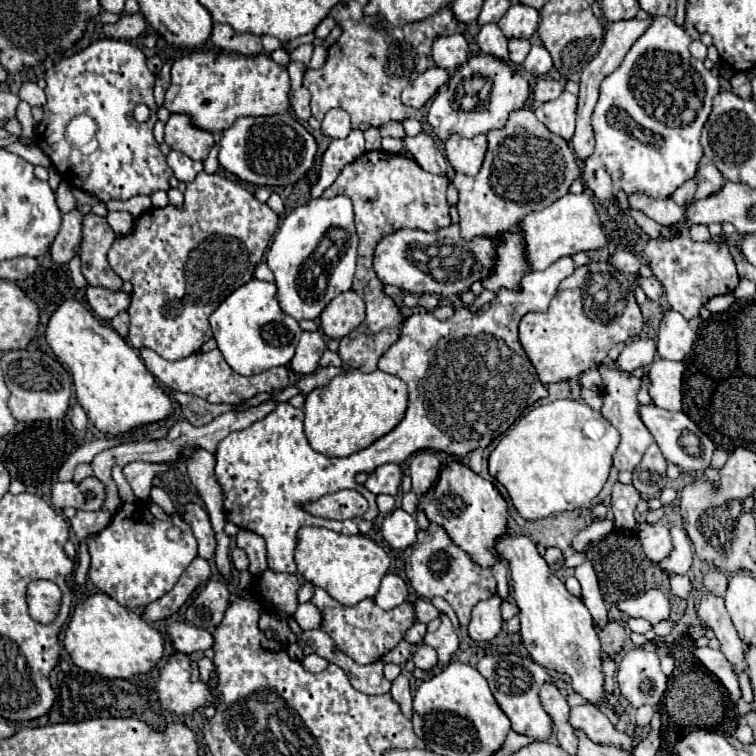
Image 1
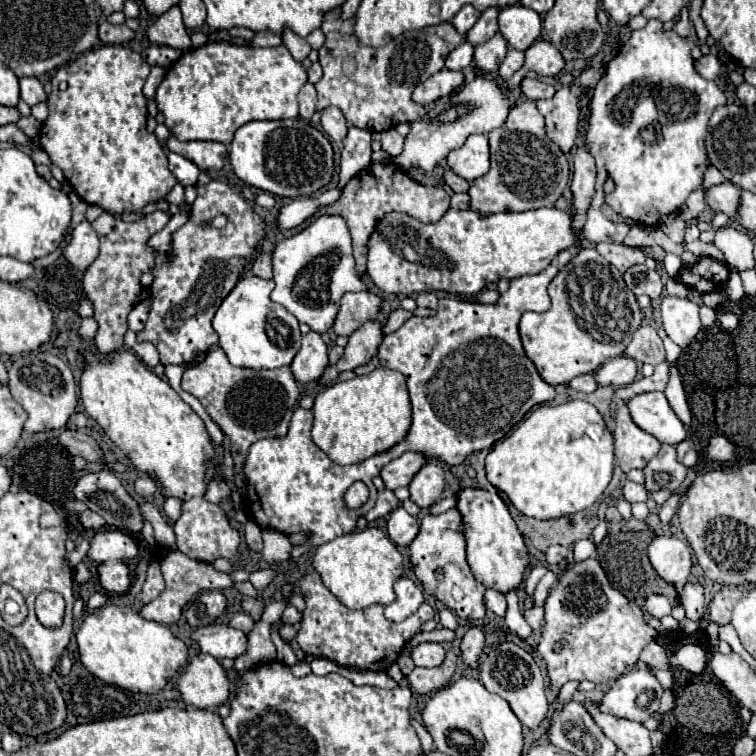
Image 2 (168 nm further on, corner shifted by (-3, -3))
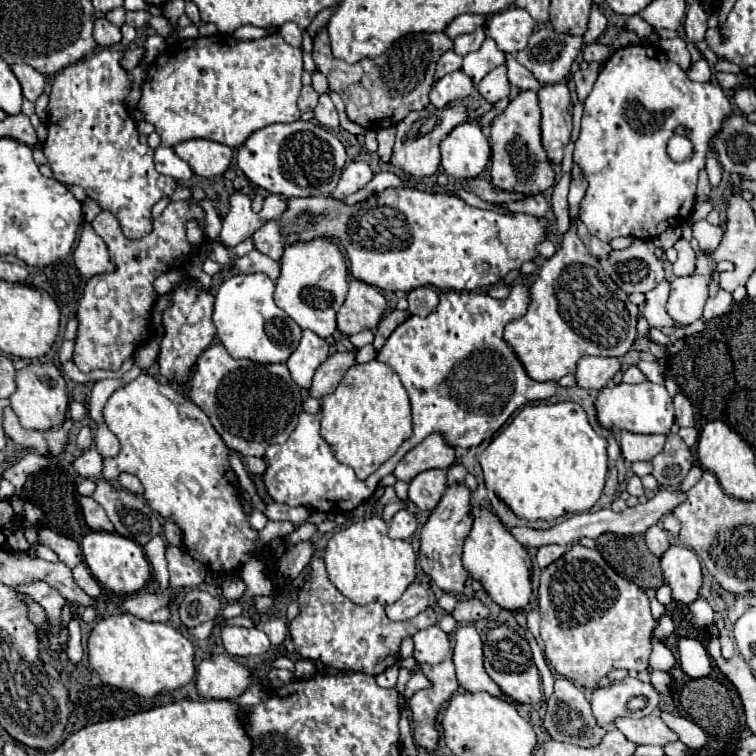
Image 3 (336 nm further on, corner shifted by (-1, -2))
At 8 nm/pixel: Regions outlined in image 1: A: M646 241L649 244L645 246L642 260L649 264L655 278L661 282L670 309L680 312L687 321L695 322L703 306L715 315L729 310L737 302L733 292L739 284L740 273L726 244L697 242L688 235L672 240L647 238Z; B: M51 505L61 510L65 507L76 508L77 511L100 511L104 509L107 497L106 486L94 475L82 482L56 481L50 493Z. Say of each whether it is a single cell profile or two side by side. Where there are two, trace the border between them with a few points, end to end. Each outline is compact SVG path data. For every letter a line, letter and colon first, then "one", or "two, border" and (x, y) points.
A: two, border (732, 293), (729, 291), (713, 295), (704, 305)
B: one

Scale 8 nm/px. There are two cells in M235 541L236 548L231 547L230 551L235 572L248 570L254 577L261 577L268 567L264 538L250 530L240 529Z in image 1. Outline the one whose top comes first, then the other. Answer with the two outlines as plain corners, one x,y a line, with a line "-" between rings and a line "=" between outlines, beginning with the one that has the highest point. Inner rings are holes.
240,529
235,541
236,546
244,549
249,558
248,571
254,577
261,577
261,573
268,567
264,538
250,530
=
240,547
232,548
230,551
231,562
235,572
246,571
249,568
249,558
244,549

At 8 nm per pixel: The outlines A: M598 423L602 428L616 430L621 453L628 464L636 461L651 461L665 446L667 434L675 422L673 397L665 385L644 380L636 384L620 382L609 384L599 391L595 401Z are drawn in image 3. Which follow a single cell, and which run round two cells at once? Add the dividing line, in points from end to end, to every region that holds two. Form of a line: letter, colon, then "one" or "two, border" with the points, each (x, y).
A: two, border (618, 432), (626, 429), (640, 434), (664, 433), (666, 435)

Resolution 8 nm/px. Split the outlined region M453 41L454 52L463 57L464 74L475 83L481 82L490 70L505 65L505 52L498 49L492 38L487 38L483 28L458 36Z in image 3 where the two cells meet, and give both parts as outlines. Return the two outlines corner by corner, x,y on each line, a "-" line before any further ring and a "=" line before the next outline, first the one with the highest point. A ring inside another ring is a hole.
478,28
475,32
458,36
458,38
453,40
453,50
456,54
464,57
466,54
469,54
469,52
475,52
475,50
478,50
478,48
482,46
482,42
484,42
485,38
487,38
487,36
486,33
484,33
483,28
=
485,38
478,50
469,52
463,57
462,70
464,74
467,74
471,80
477,83
481,82
490,70
503,65
505,65
505,52
498,49
492,38

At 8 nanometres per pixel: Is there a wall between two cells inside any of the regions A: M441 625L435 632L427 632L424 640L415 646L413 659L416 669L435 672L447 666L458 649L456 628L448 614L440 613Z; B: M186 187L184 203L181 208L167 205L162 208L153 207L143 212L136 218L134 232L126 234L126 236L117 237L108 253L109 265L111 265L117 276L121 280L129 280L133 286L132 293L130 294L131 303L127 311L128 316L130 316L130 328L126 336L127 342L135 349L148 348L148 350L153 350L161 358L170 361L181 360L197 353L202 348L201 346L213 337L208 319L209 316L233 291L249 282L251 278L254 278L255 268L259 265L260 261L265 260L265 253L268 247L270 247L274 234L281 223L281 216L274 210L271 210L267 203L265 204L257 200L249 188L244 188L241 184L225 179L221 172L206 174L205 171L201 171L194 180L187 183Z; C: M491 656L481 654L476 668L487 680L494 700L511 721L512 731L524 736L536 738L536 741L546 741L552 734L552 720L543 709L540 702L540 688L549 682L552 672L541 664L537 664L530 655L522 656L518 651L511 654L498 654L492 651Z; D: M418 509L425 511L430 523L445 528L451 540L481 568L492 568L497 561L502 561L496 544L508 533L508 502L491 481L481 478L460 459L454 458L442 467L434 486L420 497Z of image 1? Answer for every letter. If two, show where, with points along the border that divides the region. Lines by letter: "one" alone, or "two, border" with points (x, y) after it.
A: two, border (422, 643), (430, 645), (436, 652), (437, 669)
B: one
C: one
D: one

